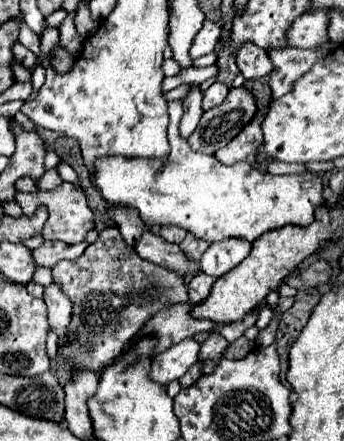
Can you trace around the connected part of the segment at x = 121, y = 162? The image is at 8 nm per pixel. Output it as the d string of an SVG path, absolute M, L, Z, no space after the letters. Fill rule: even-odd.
M181 100L169 102L169 116L171 152L159 174L157 170L163 164L161 160L123 156L97 160L95 178L105 202L137 208L143 222L149 226L177 224L207 242L217 242L231 236L253 242L269 230L287 224L307 226L313 222L313 212L325 202L323 180L317 174L303 172L275 176L245 162L225 166L215 156L191 150L191 146L179 136L179 120L183 116Z

